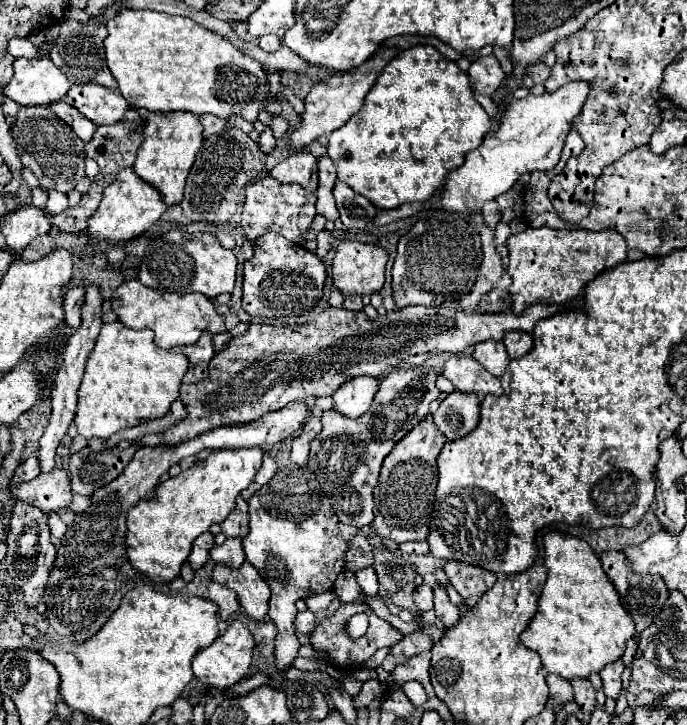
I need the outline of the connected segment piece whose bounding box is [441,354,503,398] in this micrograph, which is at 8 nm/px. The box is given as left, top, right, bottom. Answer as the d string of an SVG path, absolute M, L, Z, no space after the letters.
M451 356L445 360L441 374L461 392L473 392L479 398L487 394L501 396L503 388L497 376L489 374L479 362L471 356Z

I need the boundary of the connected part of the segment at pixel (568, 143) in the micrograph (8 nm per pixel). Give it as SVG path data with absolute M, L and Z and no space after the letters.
M573 128L573 130L570 130L565 140L565 150L563 150L563 158L561 158L559 166L557 166L555 170L551 170L551 176L553 176L553 174L557 174L557 172L561 172L563 164L567 162L567 158L569 158L569 156L575 156L575 154L579 154L581 150L583 150L583 140L581 140L579 132L577 132L577 130Z

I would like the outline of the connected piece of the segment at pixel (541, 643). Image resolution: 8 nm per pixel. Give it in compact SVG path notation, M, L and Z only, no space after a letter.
M549 532L543 538L543 546L545 546L547 582L539 598L537 614L521 634L521 642L541 656L541 662L547 672L559 674L565 680L571 680L575 676L587 678L591 672L599 672L605 664L615 662L617 658L623 656L625 642L635 634L635 622L621 606L615 586L605 576L599 558L585 540L573 538L563 532Z

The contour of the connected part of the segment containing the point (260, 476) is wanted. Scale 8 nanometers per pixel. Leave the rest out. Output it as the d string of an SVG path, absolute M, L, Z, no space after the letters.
M265 452L265 456L263 456L263 464L261 464L259 472L255 474L253 482L241 492L241 498L249 500L249 498L251 498L261 486L265 486L275 474L277 474L277 462L275 462L275 458L273 458L269 452Z

